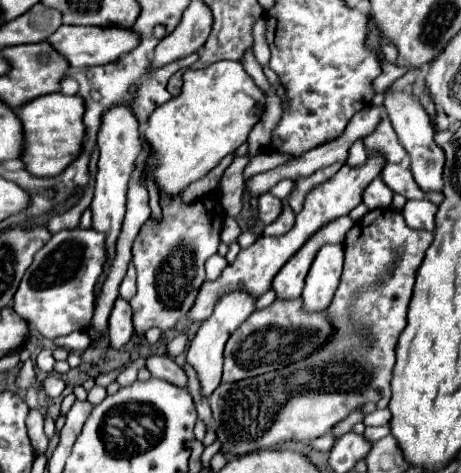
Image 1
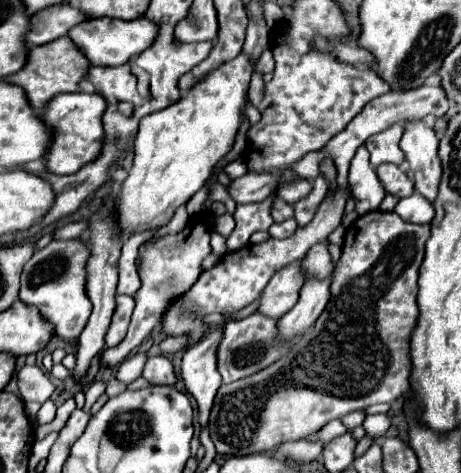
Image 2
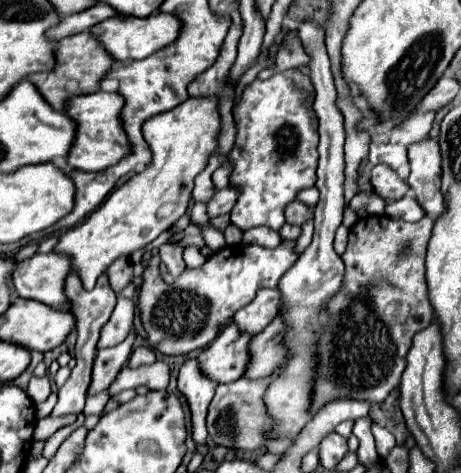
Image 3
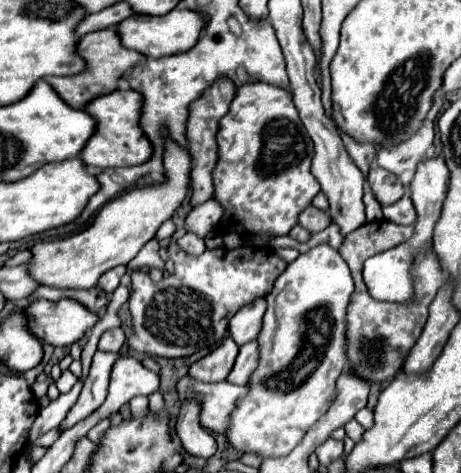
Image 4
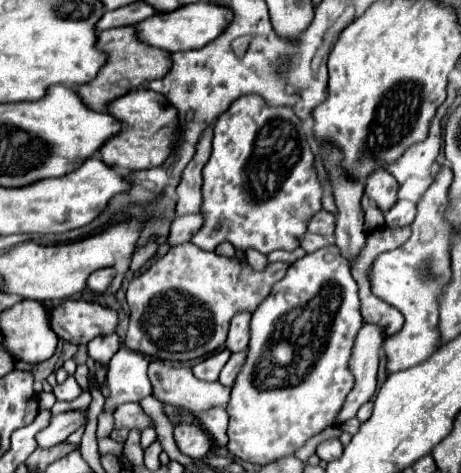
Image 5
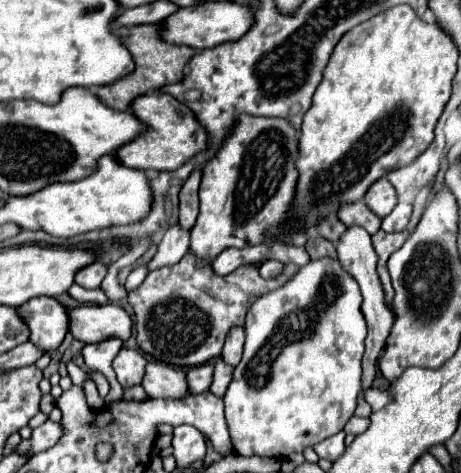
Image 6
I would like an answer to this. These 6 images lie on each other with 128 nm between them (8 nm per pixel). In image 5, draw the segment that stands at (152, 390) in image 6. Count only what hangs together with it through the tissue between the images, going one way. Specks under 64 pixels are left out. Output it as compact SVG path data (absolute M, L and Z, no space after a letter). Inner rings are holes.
M152 360L148 366L148 376L154 388L154 396L164 402L164 404L172 404L184 410L190 410L194 414L204 412L206 408L226 408L228 404L228 396L230 396L230 388L224 388L224 384L220 382L202 382L196 380L196 376L192 376L192 370L188 366L180 366L174 368L176 364L168 364L162 360Z

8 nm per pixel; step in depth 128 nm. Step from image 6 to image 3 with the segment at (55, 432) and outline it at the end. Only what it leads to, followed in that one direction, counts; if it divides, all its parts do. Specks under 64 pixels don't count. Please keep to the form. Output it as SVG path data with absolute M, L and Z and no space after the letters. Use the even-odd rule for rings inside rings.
M132 328L124 342L120 342L118 346L104 348L104 350L96 352L94 368L92 368L92 384L88 388L88 394L96 394L112 384L112 380L118 376L118 372L126 366L130 352L132 352L132 346L136 342L136 336L138 334Z

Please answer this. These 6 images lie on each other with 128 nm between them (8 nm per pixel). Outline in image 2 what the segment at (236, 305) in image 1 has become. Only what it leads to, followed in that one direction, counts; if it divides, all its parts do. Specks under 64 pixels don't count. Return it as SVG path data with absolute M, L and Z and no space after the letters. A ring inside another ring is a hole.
M218 324L214 330L208 330L202 340L192 344L182 358L182 378L188 392L194 396L200 412L200 424L208 424L208 414L214 402L214 396L222 384L222 376L218 374L216 348L220 346L224 324Z

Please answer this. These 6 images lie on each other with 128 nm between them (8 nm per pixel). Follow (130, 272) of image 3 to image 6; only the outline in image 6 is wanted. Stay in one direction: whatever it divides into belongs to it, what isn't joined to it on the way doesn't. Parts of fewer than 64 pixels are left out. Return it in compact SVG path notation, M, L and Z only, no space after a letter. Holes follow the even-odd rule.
M94 262L86 268L82 268L78 274L76 274L76 284L84 286L84 288L100 288L104 276L108 274L108 266L102 264L102 262Z

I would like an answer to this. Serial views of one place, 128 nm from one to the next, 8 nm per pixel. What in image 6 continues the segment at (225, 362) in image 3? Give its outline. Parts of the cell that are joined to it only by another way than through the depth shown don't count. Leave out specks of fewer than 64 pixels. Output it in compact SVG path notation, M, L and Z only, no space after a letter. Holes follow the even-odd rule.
M208 362L208 364L200 364L196 368L190 368L186 372L188 386L190 386L192 394L202 394L202 392L206 392L210 388L210 384L212 384L212 368L214 368L214 362Z

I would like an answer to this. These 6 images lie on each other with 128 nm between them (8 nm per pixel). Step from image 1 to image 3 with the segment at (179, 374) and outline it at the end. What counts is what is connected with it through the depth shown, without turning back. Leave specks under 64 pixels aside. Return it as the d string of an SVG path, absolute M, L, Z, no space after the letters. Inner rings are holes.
M156 360L154 364L138 366L138 368L124 366L118 378L110 386L110 396L120 390L136 388L136 386L148 386L150 390L166 390L168 382L170 382L170 368L162 360Z

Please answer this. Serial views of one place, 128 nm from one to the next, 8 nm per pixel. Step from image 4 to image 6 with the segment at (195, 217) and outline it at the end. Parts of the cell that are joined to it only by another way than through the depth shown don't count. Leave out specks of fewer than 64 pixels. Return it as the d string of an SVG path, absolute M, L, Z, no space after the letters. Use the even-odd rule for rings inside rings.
M174 224L164 232L162 242L158 244L158 252L150 260L148 268L156 270L164 264L176 264L188 252L188 248L190 248L190 230L184 230L180 224Z

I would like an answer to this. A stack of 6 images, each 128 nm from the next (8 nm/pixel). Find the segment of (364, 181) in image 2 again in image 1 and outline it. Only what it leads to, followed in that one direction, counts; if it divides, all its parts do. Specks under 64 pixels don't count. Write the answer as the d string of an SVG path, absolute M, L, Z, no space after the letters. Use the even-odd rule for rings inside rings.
M356 140L356 142L352 144L352 148L348 148L348 160L346 160L346 164L348 164L348 166L360 166L360 164L364 164L364 162L366 162L364 144L362 144L362 140ZM376 178L366 190L364 190L364 196L362 196L362 202L374 210L374 208L388 208L392 204L392 196L394 192L380 180Z

